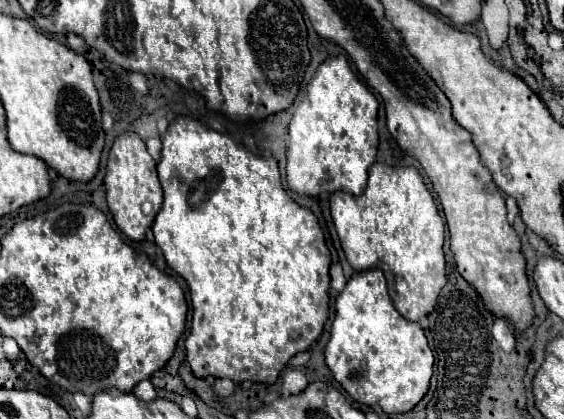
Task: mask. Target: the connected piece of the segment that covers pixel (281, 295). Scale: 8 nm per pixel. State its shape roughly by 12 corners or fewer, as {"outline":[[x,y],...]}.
{"outline":[[176,118],[152,224],[194,376],[274,384],[332,256],[276,158]]}

